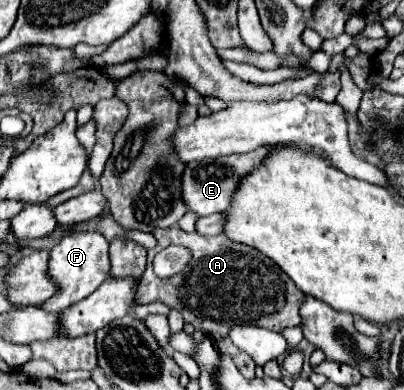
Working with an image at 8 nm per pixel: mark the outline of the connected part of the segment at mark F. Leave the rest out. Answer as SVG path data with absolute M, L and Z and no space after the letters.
M78 232L66 234L52 250L48 260L48 276L56 284L56 292L40 306L46 312L60 314L68 306L84 300L96 286L100 286L110 272L110 258L108 258L108 240L100 232Z

